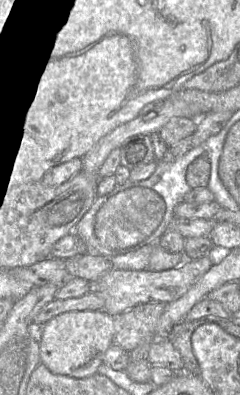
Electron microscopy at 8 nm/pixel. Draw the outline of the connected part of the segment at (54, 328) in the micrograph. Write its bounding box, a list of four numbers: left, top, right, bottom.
[39,310,115,378]

